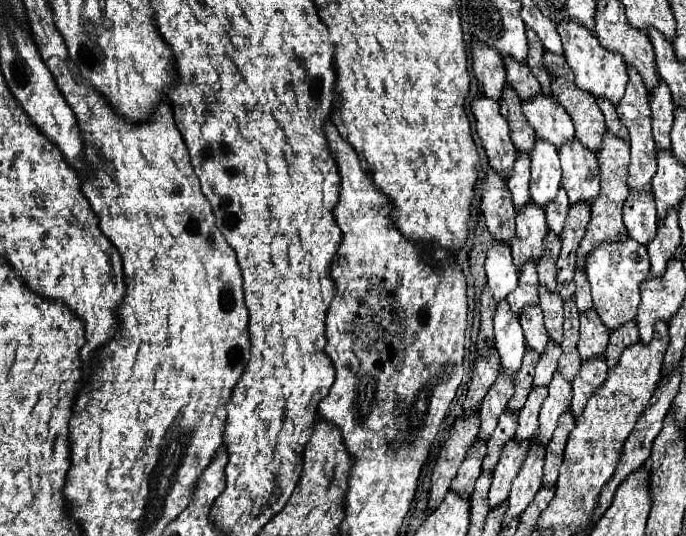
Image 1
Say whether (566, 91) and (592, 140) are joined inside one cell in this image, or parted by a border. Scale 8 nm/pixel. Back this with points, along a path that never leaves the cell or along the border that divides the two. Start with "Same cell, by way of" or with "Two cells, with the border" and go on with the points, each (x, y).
Same cell, by way of (579, 110)

